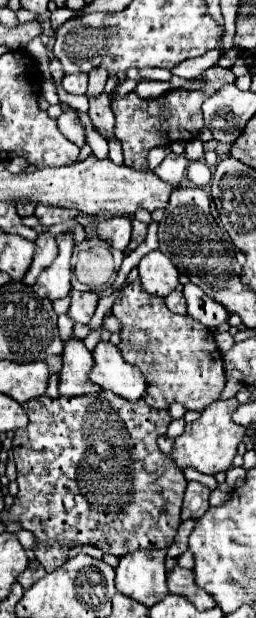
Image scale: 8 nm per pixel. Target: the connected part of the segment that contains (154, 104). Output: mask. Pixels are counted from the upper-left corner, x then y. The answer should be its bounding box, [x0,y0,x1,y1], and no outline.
[111,65,235,169]

